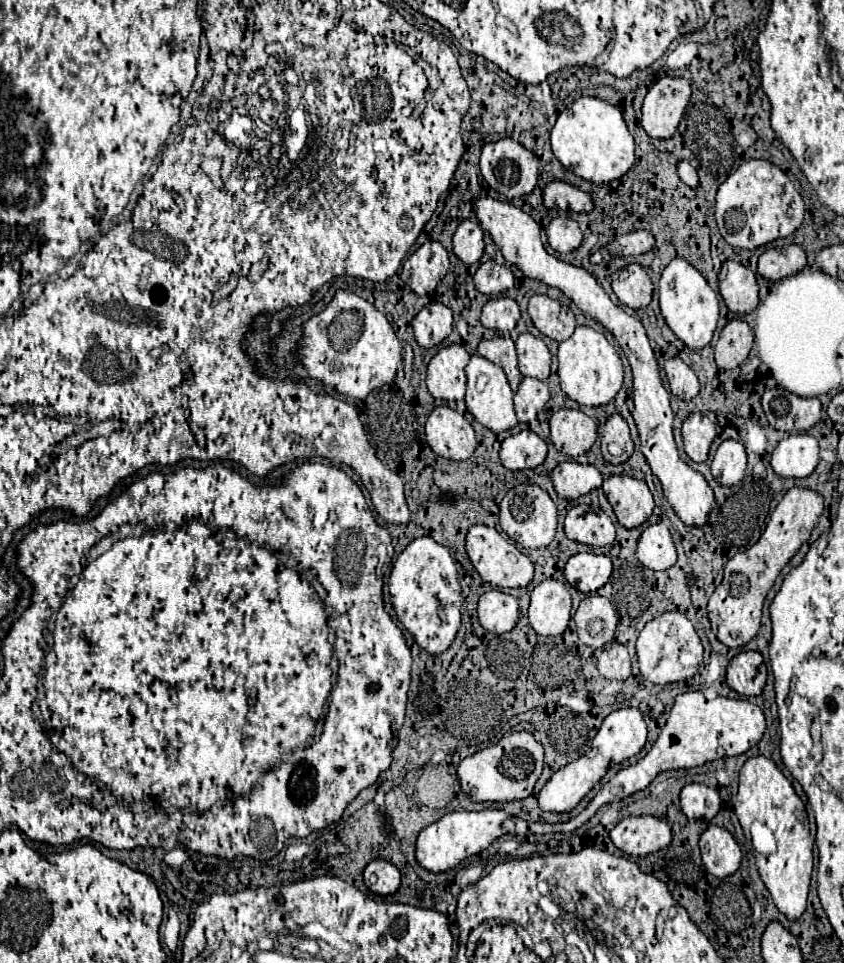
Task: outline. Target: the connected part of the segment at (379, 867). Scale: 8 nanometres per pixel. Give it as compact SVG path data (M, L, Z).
M373 860L371 864L367 864L363 880L365 880L365 886L373 894L391 896L391 894L395 894L399 890L401 874L391 862L387 862L387 860Z

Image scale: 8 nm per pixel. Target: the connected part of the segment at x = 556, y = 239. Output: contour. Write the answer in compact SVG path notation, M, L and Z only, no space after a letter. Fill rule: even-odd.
M557 216L547 226L547 242L555 252L573 252L581 244L581 230L569 216Z

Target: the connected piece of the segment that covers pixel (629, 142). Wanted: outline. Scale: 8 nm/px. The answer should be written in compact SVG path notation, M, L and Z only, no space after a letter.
M581 96L559 114L551 130L551 148L567 170L593 184L619 180L635 162L633 134L627 130L621 110L593 96Z

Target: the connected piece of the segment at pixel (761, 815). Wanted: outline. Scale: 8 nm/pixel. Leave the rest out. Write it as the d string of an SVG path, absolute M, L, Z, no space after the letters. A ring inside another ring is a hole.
M753 756L749 758L739 774L739 790L735 798L735 814L743 826L745 836L749 836L749 826L753 820L769 826L777 840L777 852L771 856L761 856L757 860L757 868L765 888L769 890L775 906L793 922L805 912L809 880L814 865L813 840L809 828L800 817L805 817L805 804L797 796L791 782L783 776L783 772L775 766L771 758Z

